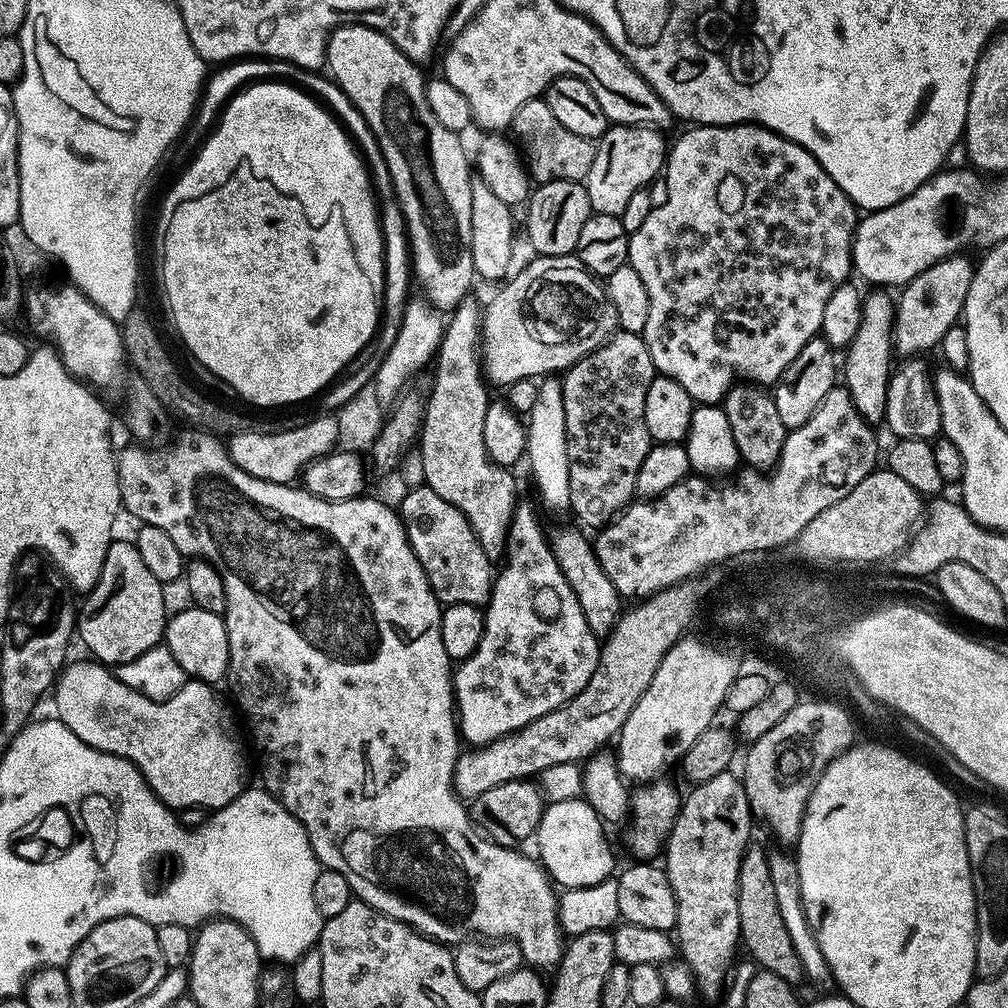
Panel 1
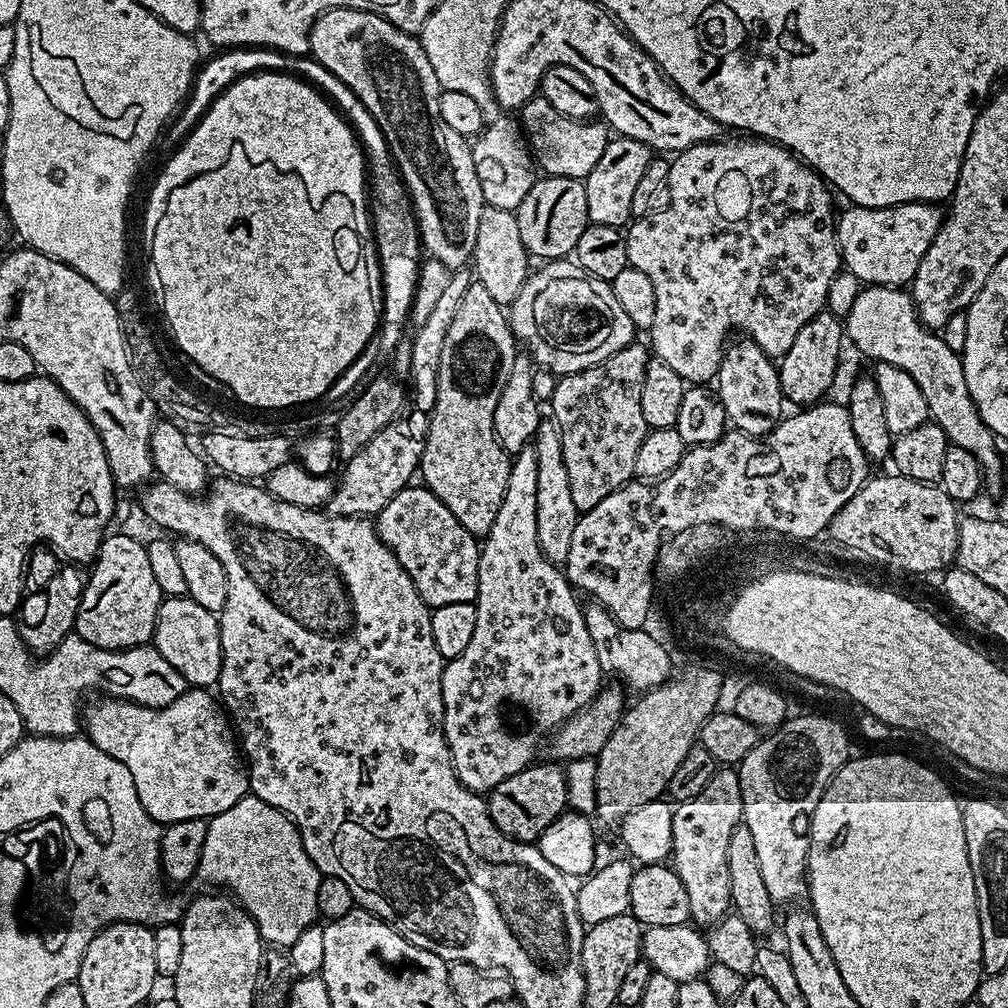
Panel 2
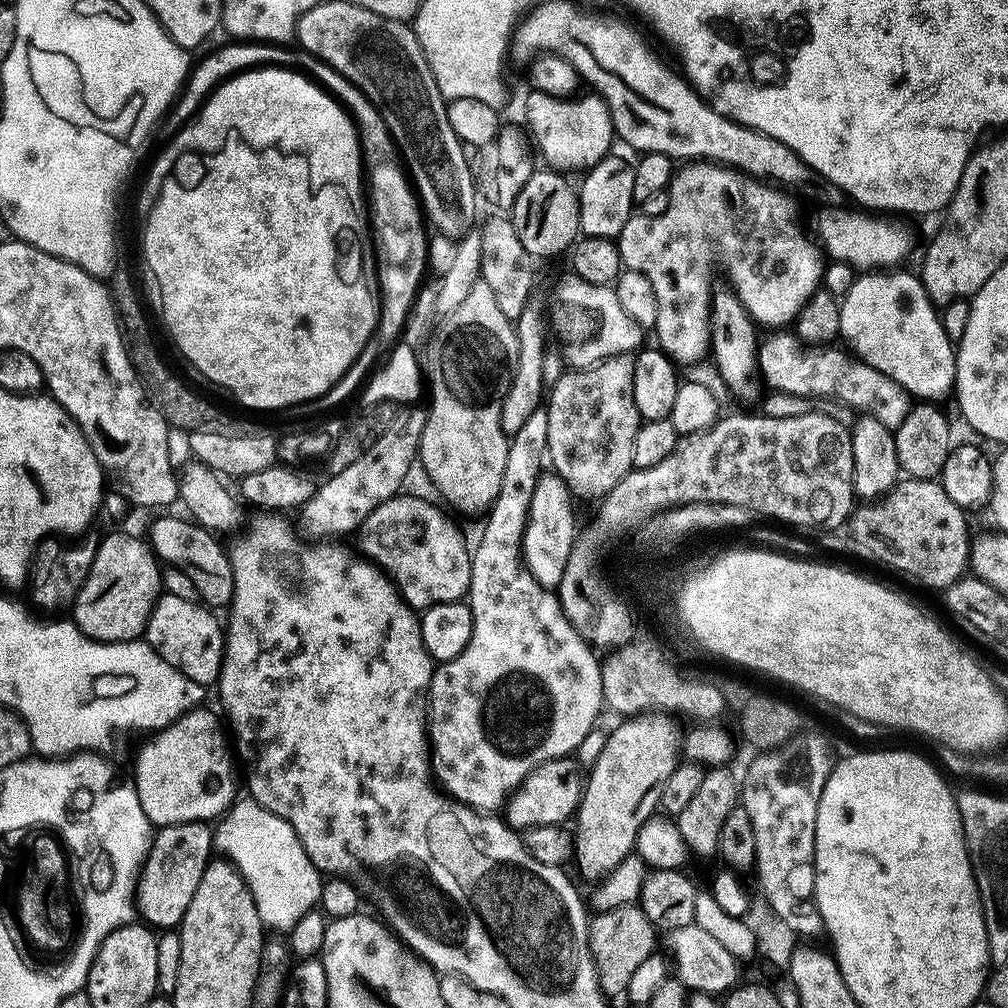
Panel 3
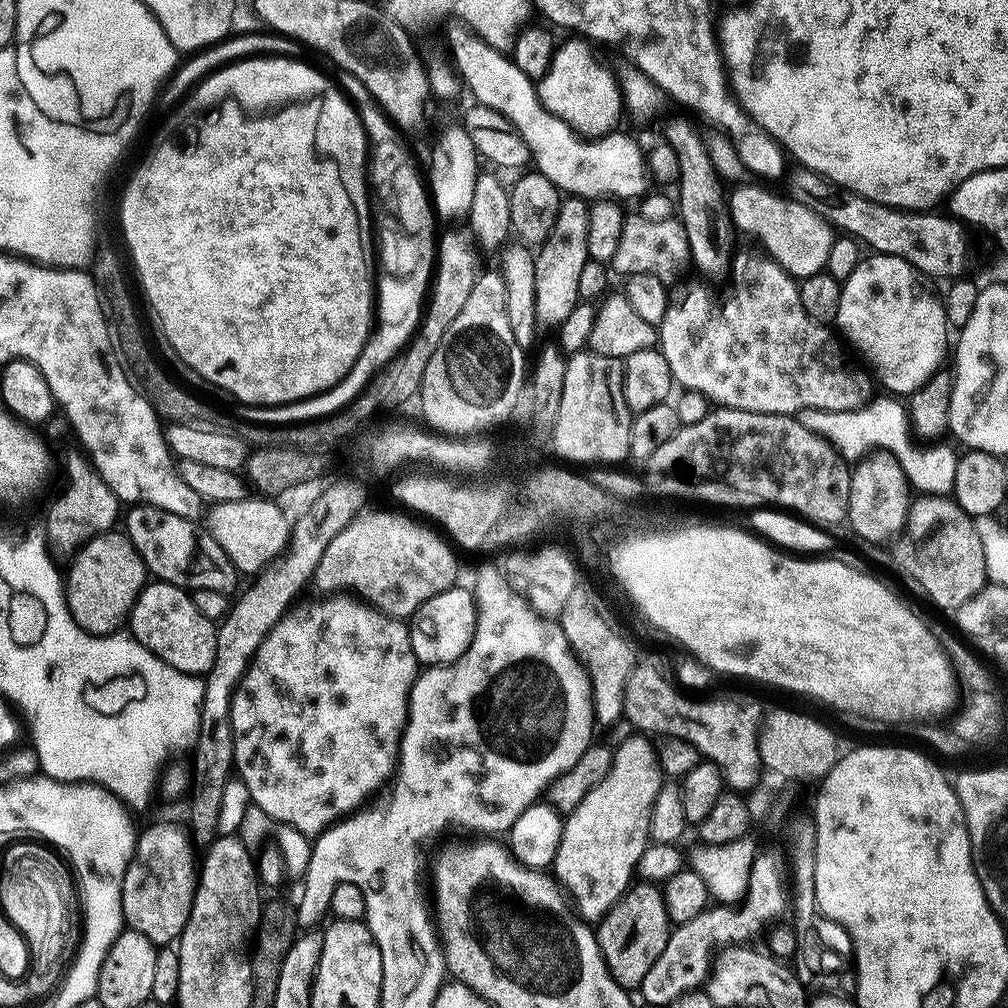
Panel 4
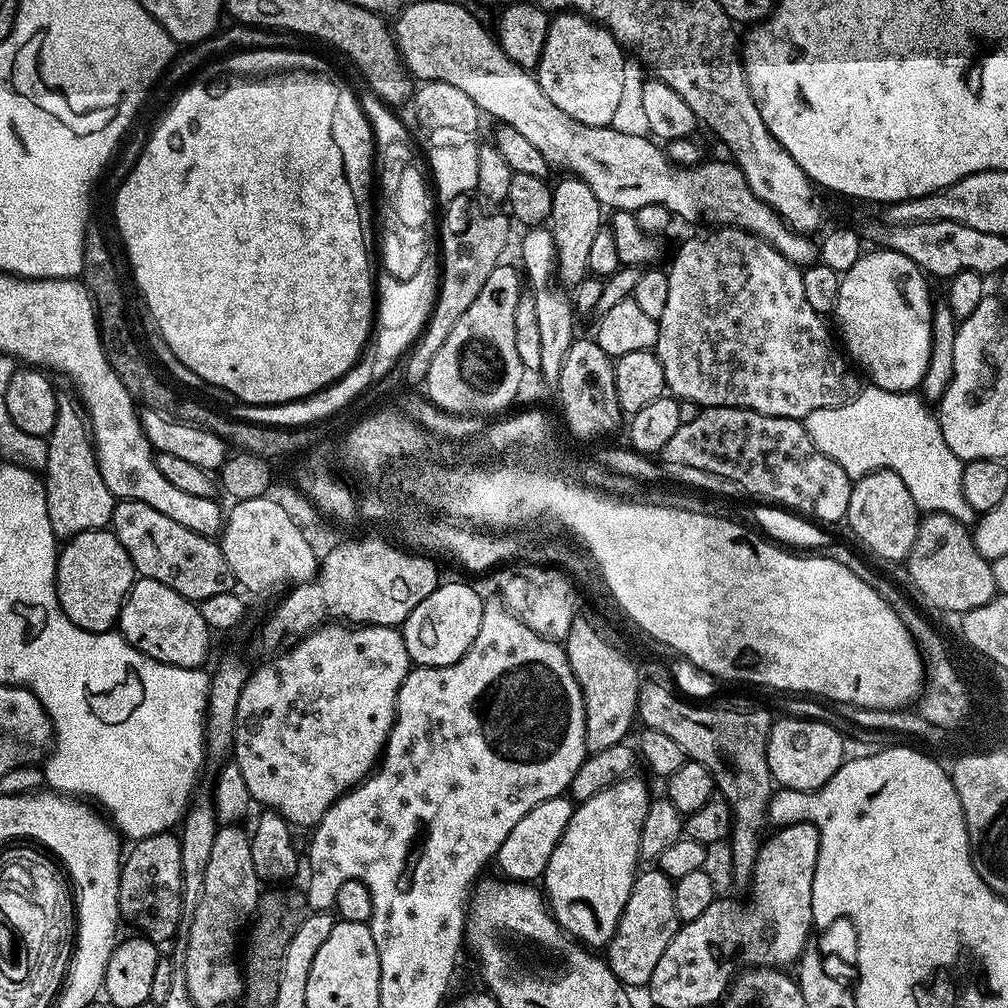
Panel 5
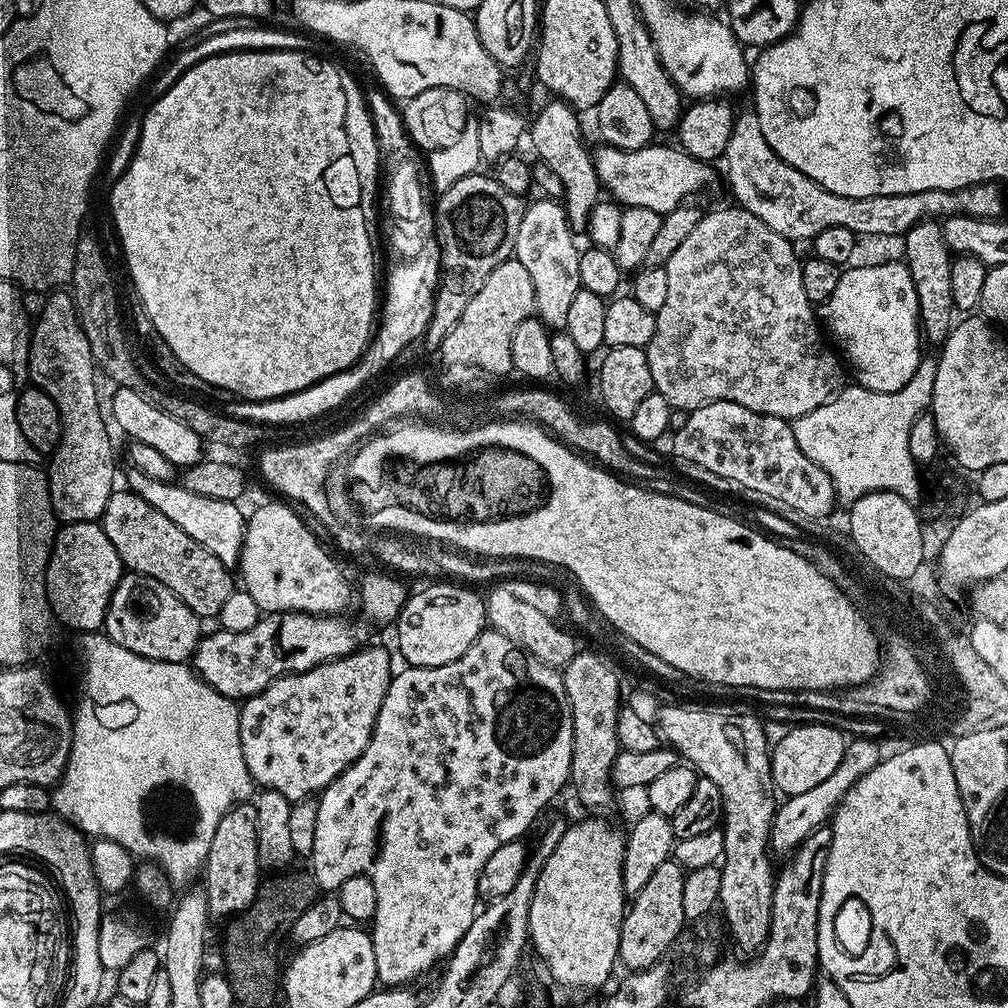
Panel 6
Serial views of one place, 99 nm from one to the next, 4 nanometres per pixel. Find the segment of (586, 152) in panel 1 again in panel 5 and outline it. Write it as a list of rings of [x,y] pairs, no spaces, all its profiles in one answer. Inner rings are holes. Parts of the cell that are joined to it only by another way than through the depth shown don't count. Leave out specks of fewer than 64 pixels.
[[[564,10],[553,15],[548,25],[544,49],[534,69],[536,85],[542,94],[546,94],[546,98],[550,98],[550,102],[554,102],[554,106],[558,106],[558,110],[562,110],[562,114],[574,122],[607,128],[615,121],[612,119],[624,100],[624,56],[625,49],[620,47],[608,29],[578,12]]]

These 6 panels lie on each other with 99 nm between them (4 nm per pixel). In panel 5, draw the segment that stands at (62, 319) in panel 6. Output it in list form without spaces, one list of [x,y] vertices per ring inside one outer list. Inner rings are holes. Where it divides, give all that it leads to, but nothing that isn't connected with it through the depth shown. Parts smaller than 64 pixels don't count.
[[[61,391],[56,401],[54,430],[46,438],[48,465],[42,470],[46,510],[58,538],[71,538],[92,528],[107,529],[117,501],[106,482],[102,482],[100,467],[96,465],[96,448],[92,444],[92,430],[84,406],[71,391],[68,392]]]

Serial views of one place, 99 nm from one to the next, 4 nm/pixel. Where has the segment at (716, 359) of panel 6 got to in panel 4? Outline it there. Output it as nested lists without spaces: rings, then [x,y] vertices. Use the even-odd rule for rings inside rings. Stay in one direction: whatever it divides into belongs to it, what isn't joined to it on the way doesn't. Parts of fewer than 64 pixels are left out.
[[[737,255],[735,259],[733,259],[730,269],[730,284],[736,287],[736,293],[732,296],[732,305],[729,306],[728,312],[722,313],[721,316],[712,309],[711,298],[700,288],[694,289],[693,292],[681,302],[678,308],[676,308],[676,306],[668,307],[666,310],[666,318],[658,326],[658,351],[666,358],[666,366],[670,366],[670,374],[672,375],[673,381],[675,381],[681,389],[700,392],[713,405],[722,408],[737,408],[738,410],[746,410],[747,412],[799,414],[804,408],[813,408],[814,410],[822,410],[823,412],[849,412],[850,410],[858,410],[859,408],[865,407],[865,405],[873,399],[873,377],[869,375],[863,367],[860,367],[860,369],[855,368],[852,364],[848,364],[847,358],[844,357],[845,345],[841,343],[839,339],[836,341],[835,338],[832,337],[833,329],[827,324],[819,324],[818,321],[812,320],[810,316],[806,314],[806,310],[802,310],[799,283],[797,283],[793,277],[789,276],[787,272],[782,271],[774,260],[770,258],[764,260],[766,262],[752,256],[740,255]]]

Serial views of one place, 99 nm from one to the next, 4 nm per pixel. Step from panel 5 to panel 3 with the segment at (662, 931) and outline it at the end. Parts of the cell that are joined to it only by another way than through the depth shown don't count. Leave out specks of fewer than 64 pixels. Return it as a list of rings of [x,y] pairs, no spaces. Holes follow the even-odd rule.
[[[639,903],[623,904],[614,910],[597,912],[588,925],[588,945],[596,963],[596,973],[600,979],[600,988],[605,997],[623,997],[630,986],[630,978],[646,958],[657,951],[656,936],[658,930],[646,916]]]

